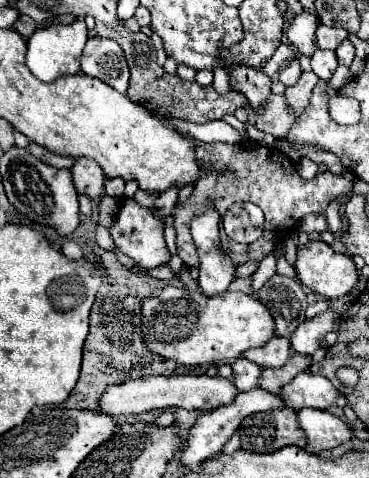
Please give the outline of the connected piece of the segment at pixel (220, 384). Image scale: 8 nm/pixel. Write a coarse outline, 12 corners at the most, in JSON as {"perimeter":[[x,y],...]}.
{"perimeter":[[149,376],[109,386],[97,412],[213,410],[239,390],[221,376]]}

